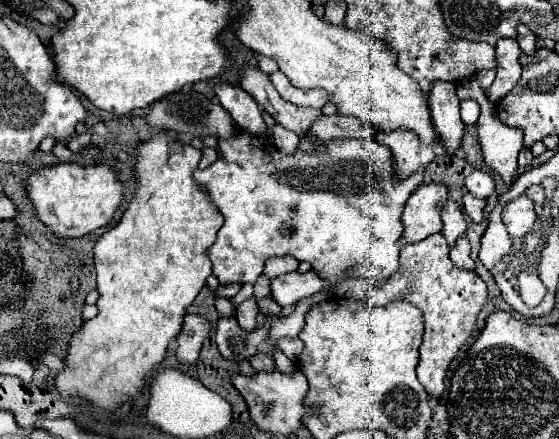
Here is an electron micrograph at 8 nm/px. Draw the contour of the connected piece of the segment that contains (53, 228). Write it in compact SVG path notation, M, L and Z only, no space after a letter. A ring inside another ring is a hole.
M59 163L33 171L23 181L25 191L35 207L37 219L57 237L57 239L77 239L99 227L105 227L115 209L123 199L123 187L117 173L109 165L79 165L79 163Z

